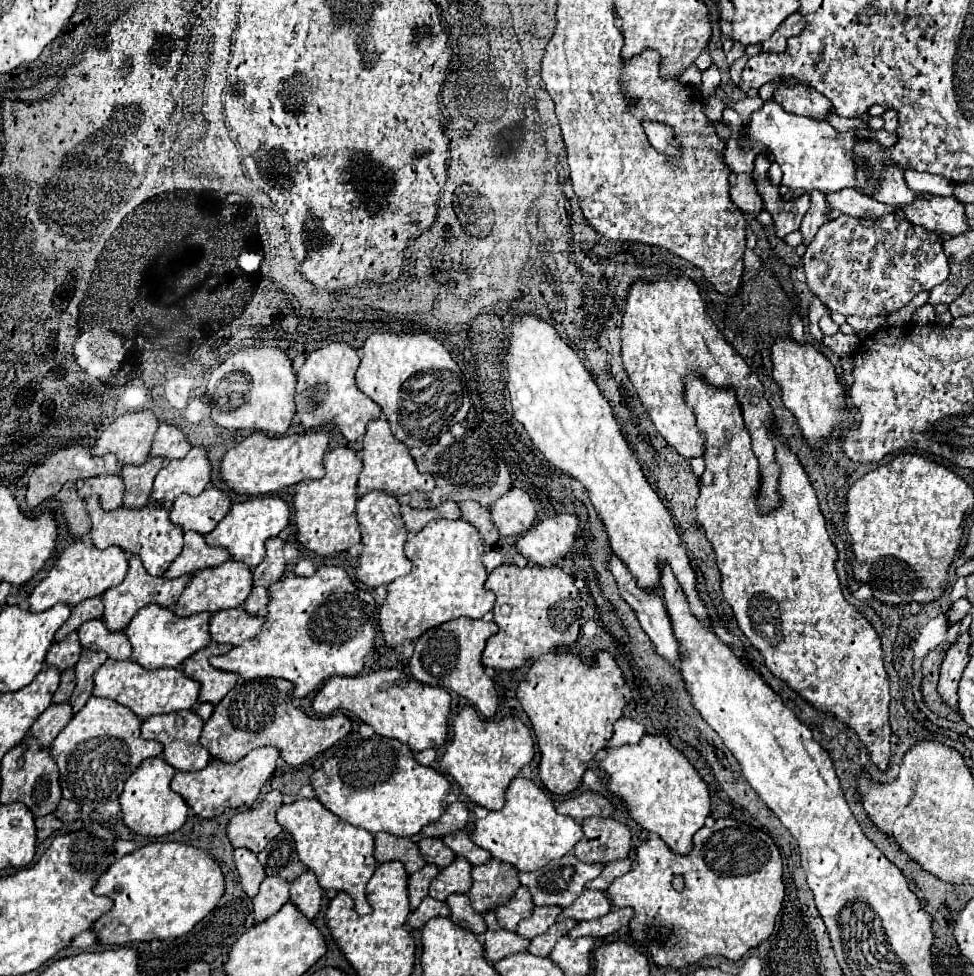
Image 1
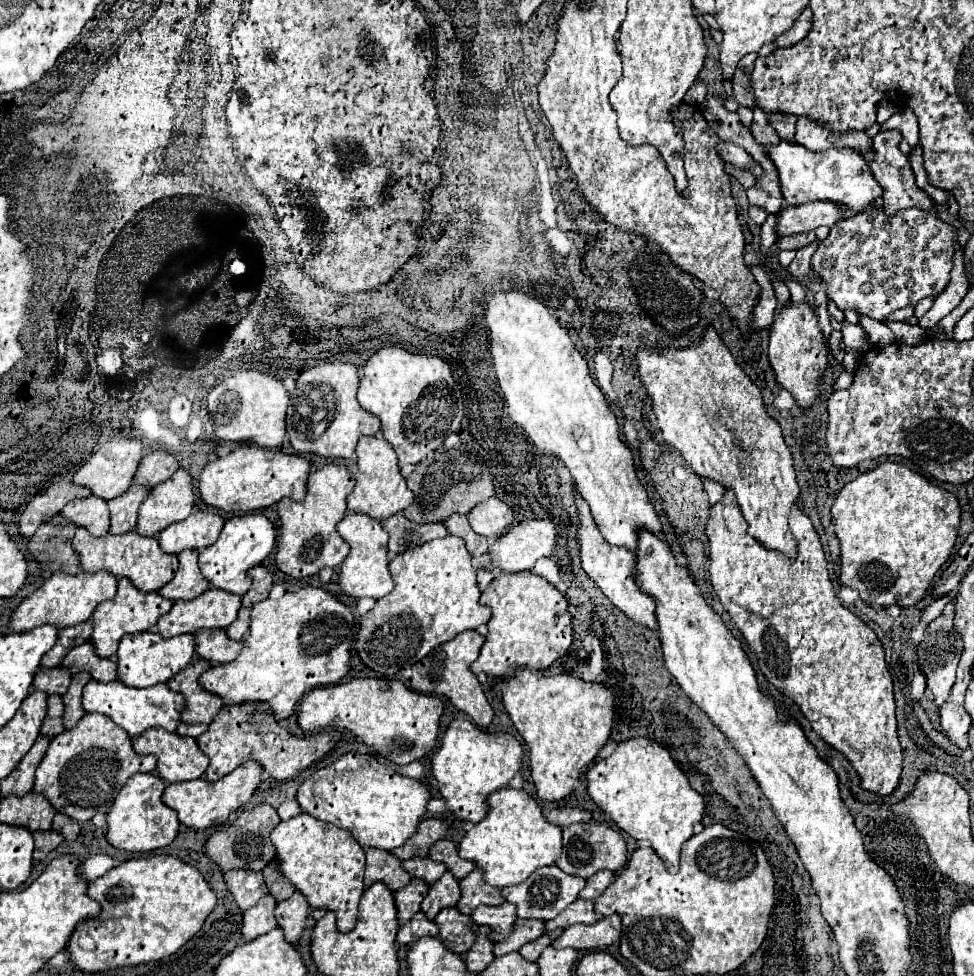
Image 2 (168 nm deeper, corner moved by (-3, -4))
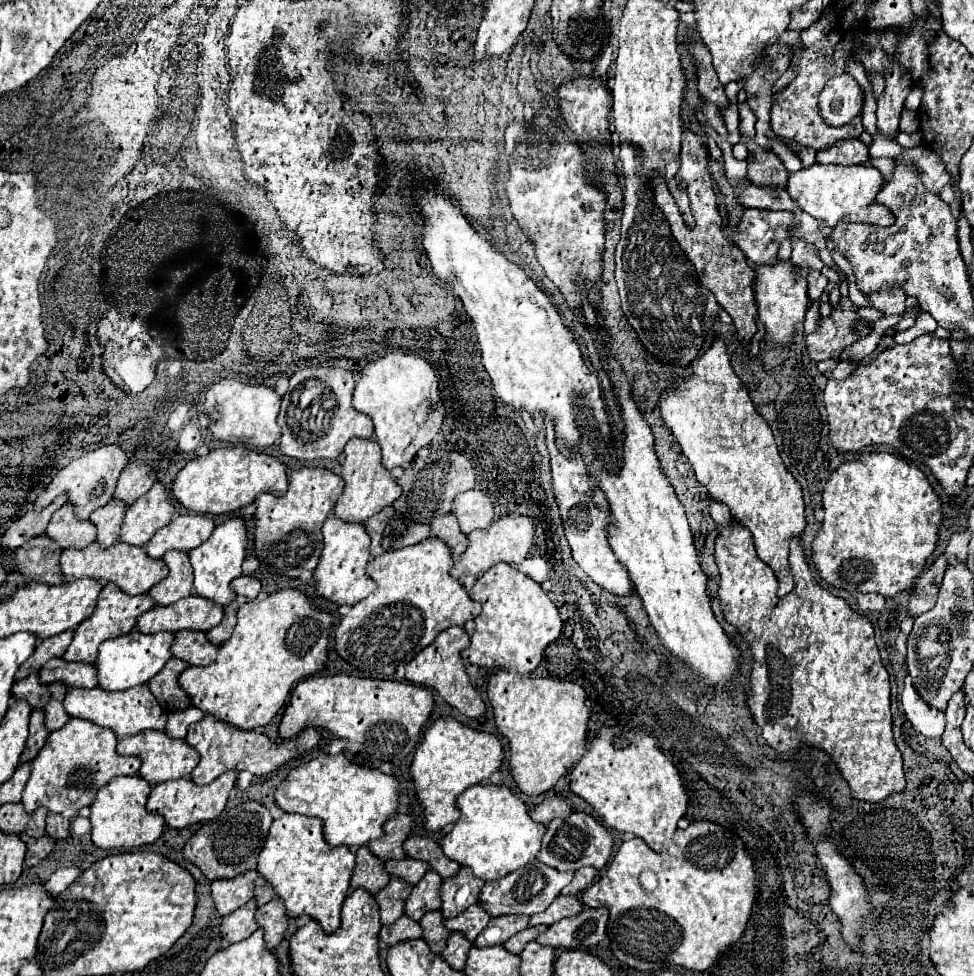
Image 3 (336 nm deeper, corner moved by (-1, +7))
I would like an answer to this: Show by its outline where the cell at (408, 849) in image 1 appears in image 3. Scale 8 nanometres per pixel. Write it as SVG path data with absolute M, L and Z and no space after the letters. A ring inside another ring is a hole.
M362 845L356 851L356 869L352 875L350 885L356 887L364 887L368 889L372 895L376 895L382 887L386 887L390 881L388 873L384 873L384 861L380 861L380 857L372 855L372 851Z

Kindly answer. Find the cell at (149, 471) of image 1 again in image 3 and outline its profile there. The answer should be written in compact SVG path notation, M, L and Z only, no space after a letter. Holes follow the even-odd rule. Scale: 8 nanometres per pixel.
M110 499L108 505L96 509L90 515L90 521L98 527L98 537L96 539L102 547L110 547L112 543L118 541L126 509L128 507L120 499Z

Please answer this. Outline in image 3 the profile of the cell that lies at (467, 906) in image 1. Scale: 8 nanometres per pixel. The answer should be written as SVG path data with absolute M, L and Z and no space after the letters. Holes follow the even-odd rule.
M438 909L438 911L428 911L428 913L420 919L420 925L422 925L422 929L424 929L424 935L422 935L422 937L428 941L430 949L432 949L434 953L442 953L442 949L444 949L444 945L446 945L446 941L448 941L450 931L444 929L444 915L440 913L440 909Z

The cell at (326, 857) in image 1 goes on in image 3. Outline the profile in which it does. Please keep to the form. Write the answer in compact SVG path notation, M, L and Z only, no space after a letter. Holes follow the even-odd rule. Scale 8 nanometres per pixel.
M286 813L272 821L268 839L258 857L258 873L274 885L274 891L284 899L290 917L310 915L320 921L326 933L332 933L340 927L340 909L348 895L354 859L354 853L346 845L328 847L324 823L318 817Z

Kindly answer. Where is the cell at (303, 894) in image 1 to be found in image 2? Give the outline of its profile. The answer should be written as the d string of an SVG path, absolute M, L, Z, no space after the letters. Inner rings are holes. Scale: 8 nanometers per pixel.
M294 892L288 900L284 900L276 906L274 916L276 916L278 926L284 930L284 938L286 938L288 944L298 942L308 914L310 914L310 906L300 896L300 892Z

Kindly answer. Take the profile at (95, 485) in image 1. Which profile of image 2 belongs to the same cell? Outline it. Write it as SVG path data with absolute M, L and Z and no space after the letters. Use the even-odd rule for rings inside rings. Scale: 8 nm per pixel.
M88 496L84 500L72 500L62 508L62 518L66 522L76 524L78 528L86 528L92 536L106 536L110 526L108 504L98 500L96 496Z

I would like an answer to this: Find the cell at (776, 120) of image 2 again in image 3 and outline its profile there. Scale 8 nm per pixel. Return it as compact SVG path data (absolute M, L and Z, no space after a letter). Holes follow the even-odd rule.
M790 141L791 148L796 149L798 157L801 159L802 167L807 167L816 162L816 152L811 148L797 143L796 141Z

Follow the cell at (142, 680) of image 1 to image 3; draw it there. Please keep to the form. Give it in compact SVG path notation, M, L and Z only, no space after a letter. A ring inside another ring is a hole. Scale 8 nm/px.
M138 685L132 689L124 691L106 691L106 689L68 689L66 699L64 699L64 709L68 711L70 717L82 717L90 719L100 727L110 727L118 739L130 737L140 733L142 729L158 729L164 731L168 723L168 715L164 709L160 709L156 697L152 697L152 691L148 685Z

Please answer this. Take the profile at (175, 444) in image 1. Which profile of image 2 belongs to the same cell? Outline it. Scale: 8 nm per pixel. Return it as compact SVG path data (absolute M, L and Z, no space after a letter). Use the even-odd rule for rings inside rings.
M156 450L142 458L134 474L134 484L140 484L152 490L154 486L162 484L162 480L168 480L176 470L178 470L176 458L164 450Z

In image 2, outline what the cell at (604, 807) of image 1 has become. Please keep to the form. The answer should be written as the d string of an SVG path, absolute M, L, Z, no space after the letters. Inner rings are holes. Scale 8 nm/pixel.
M556 808L546 816L546 820L550 824L566 828L566 826L576 824L576 822L590 822L592 814L586 810L580 810L580 808Z

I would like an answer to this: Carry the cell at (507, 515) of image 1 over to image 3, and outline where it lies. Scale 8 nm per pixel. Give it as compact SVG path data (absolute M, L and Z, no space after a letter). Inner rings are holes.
M466 491L454 499L452 513L456 513L460 521L460 529L464 533L472 533L476 529L484 529L494 519L494 505L490 497L482 491Z

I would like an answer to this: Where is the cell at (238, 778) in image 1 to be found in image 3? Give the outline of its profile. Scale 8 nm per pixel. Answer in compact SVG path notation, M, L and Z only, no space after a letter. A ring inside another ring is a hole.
M228 771L228 773L222 773L220 777L216 777L208 785L196 785L188 777L164 781L164 783L158 783L152 787L152 793L148 797L146 807L148 807L148 811L164 815L166 823L174 829L184 829L184 827L188 827L192 823L200 823L200 821L212 821L224 811L228 795L236 785L236 777L238 777L238 771Z

